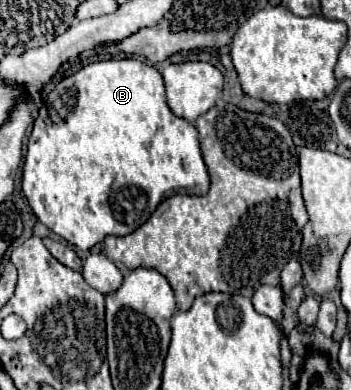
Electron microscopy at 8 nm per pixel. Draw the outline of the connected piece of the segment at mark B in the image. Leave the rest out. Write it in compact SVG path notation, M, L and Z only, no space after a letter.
M129 57L129 59L103 59L103 61L87 63L79 71L57 81L57 85L45 97L45 105L39 109L39 117L44 121L51 119L51 123L35 123L33 125L33 131L29 137L29 151L25 155L25 165L23 165L23 193L25 193L33 213L37 215L37 219L43 225L47 225L53 233L63 237L67 243L75 245L77 249L87 251L93 245L101 243L107 235L129 235L129 233L133 233L137 227L141 227L151 217L151 213L157 209L157 205L173 193L187 191L193 195L205 195L209 191L209 175L207 175L207 167L203 165L203 157L201 157L199 133L197 133L193 123L177 117L169 109L169 105L165 101L163 77L147 61Z

